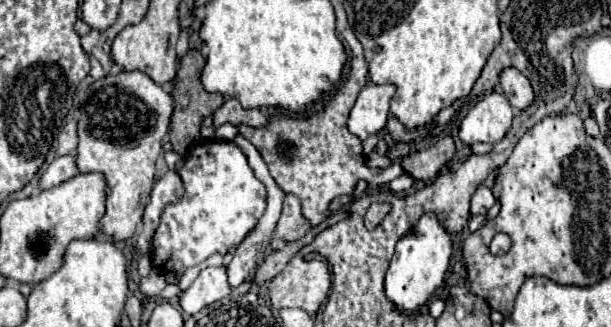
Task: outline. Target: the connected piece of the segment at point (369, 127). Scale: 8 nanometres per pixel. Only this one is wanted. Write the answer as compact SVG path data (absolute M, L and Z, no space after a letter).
M366 84L350 110L348 130L360 140L366 140L370 134L378 134L388 122L394 92L394 84Z

